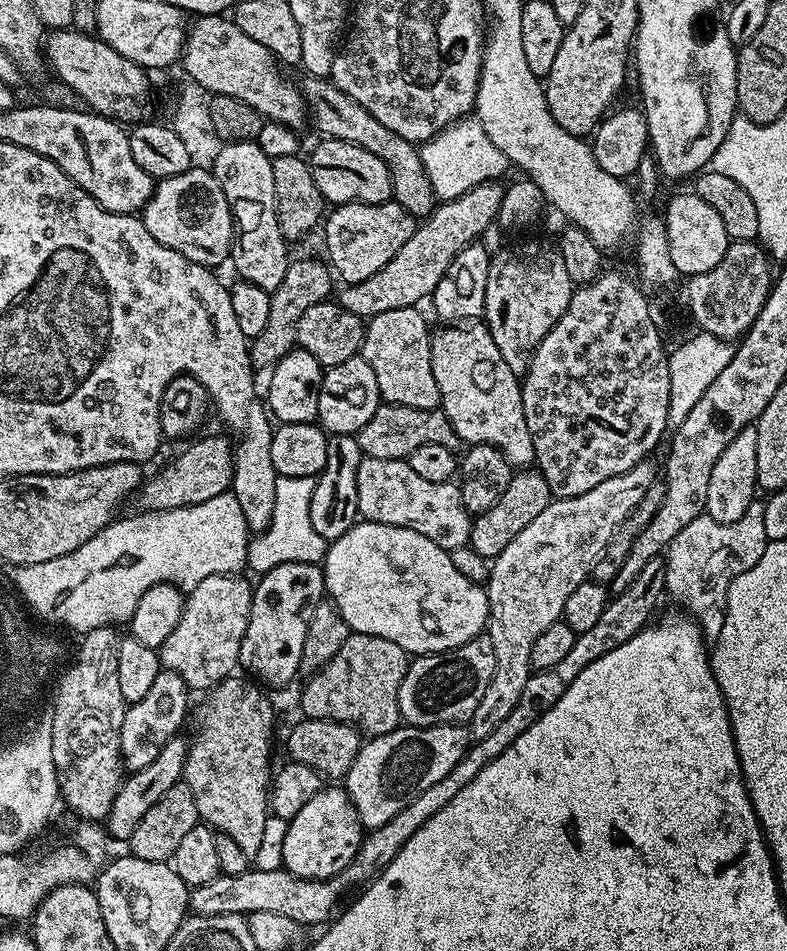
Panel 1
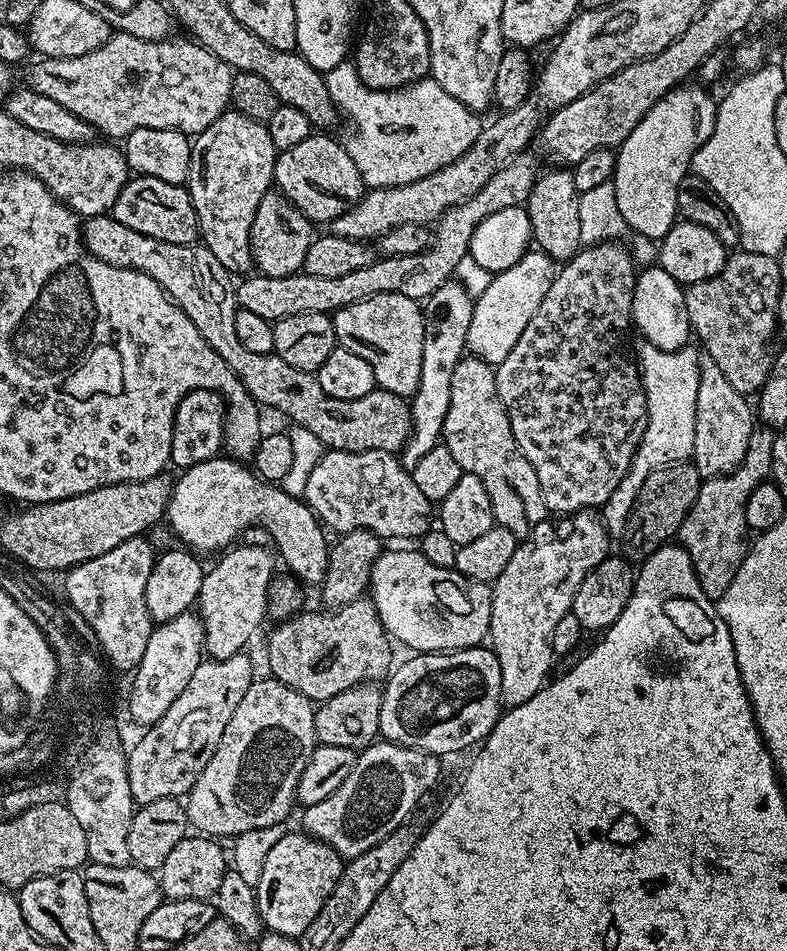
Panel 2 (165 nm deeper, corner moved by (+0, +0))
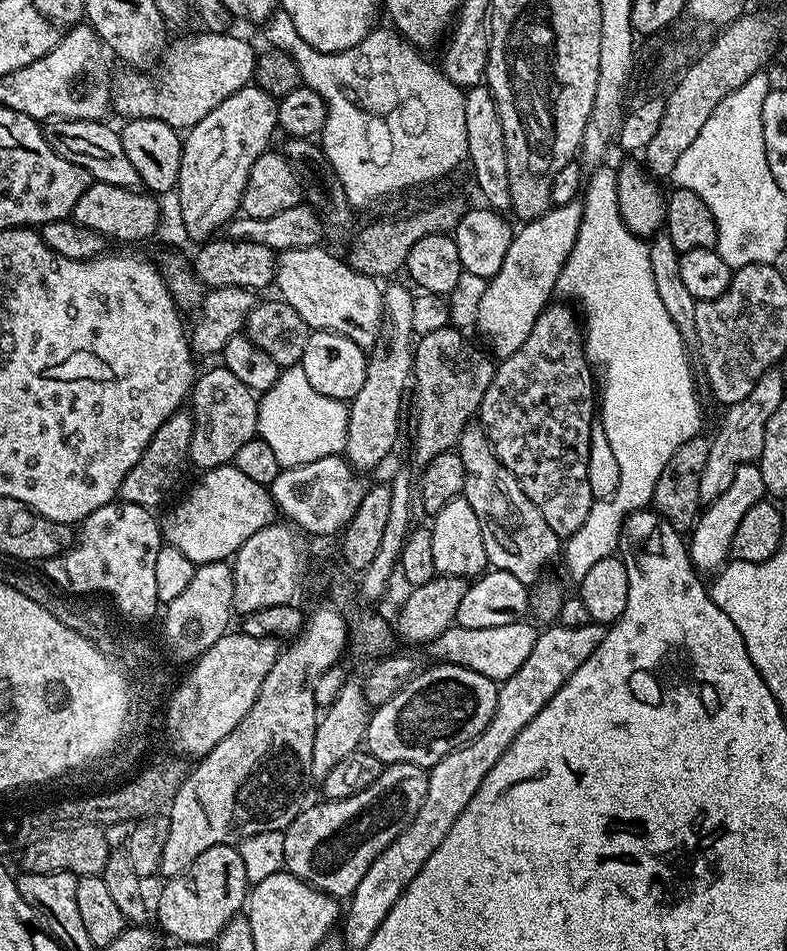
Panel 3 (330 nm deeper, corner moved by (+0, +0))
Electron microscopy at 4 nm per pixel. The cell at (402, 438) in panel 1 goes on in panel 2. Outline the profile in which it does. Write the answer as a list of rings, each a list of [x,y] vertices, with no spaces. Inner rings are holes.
[[[105,214],[102,216],[89,216],[83,221],[82,235],[84,238],[84,246],[94,258],[98,258],[102,262],[106,262],[115,268],[134,268],[146,274],[150,278],[154,278],[154,282],[158,282],[158,286],[167,292],[168,297],[172,302],[179,306],[179,308],[186,314],[186,318],[190,318],[190,322],[194,322],[194,326],[198,326],[198,332],[202,334],[202,338],[214,349],[222,358],[222,362],[226,362],[226,366],[230,366],[230,370],[234,370],[234,374],[242,382],[242,386],[246,386],[246,390],[254,397],[256,403],[263,406],[265,409],[273,408],[276,412],[281,412],[284,416],[289,416],[292,419],[291,423],[298,428],[305,428],[310,433],[314,434],[319,441],[324,444],[325,449],[333,452],[348,452],[348,453],[362,453],[366,450],[382,450],[383,452],[390,452],[393,454],[399,453],[404,447],[404,443],[410,438],[412,433],[412,406],[407,399],[398,394],[390,393],[385,388],[373,388],[370,394],[366,394],[362,398],[354,398],[353,400],[343,400],[342,398],[330,398],[322,390],[322,386],[316,380],[315,375],[311,372],[303,372],[294,366],[290,366],[290,362],[282,362],[282,358],[276,355],[275,352],[270,354],[253,354],[251,350],[246,350],[246,346],[242,346],[242,342],[238,342],[238,334],[234,334],[234,318],[238,311],[236,303],[236,284],[234,283],[233,273],[226,270],[226,266],[222,266],[222,262],[218,262],[218,258],[214,258],[214,254],[210,254],[210,250],[205,248],[203,243],[197,242],[195,244],[175,244],[174,242],[162,242],[158,238],[150,238],[146,234],[138,234],[138,230],[130,230],[130,226],[122,226],[122,222],[113,220],[111,215]]]

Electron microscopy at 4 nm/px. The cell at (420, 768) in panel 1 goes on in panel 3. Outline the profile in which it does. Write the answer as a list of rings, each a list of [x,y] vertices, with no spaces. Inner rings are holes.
[[[390,764],[385,767],[378,782],[366,786],[362,794],[354,794],[341,800],[324,800],[319,802],[320,804],[309,803],[301,807],[294,822],[290,822],[290,826],[283,831],[286,846],[284,868],[293,872],[298,879],[326,894],[337,898],[351,897],[352,891],[358,886],[358,882],[362,882],[374,858],[378,858],[378,854],[389,848],[394,838],[398,838],[398,834],[402,834],[402,830],[410,826],[410,822],[418,814],[426,798],[427,789],[428,772],[425,769],[418,767],[417,764]]]

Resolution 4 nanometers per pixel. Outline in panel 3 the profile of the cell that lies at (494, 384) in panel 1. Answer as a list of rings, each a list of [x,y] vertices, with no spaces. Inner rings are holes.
[[[468,423],[462,430],[458,451],[462,466],[466,466],[462,495],[468,499],[470,506],[474,506],[474,514],[478,514],[478,526],[482,526],[482,546],[489,565],[495,570],[506,570],[506,574],[514,574],[518,582],[535,585],[545,575],[544,567],[555,556],[557,559],[562,548],[561,537],[546,526],[542,510],[526,498],[515,474],[502,466],[479,423]]]

